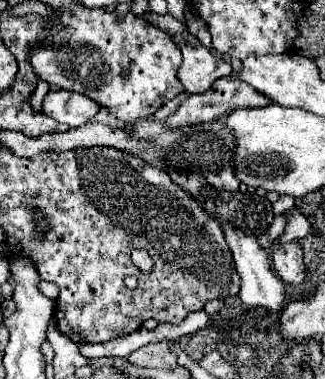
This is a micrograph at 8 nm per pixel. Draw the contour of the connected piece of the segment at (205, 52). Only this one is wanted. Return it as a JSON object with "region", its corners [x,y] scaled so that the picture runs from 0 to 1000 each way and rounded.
{"region":[[[560,82],[535,87],[529,108],[560,135],[560,177],[548,187],[548,208],[560,214],[578,245],[628,245],[646,224],[714,193],[714,172],[677,150],[658,150],[640,124],[628,124],[603,92]]]}

